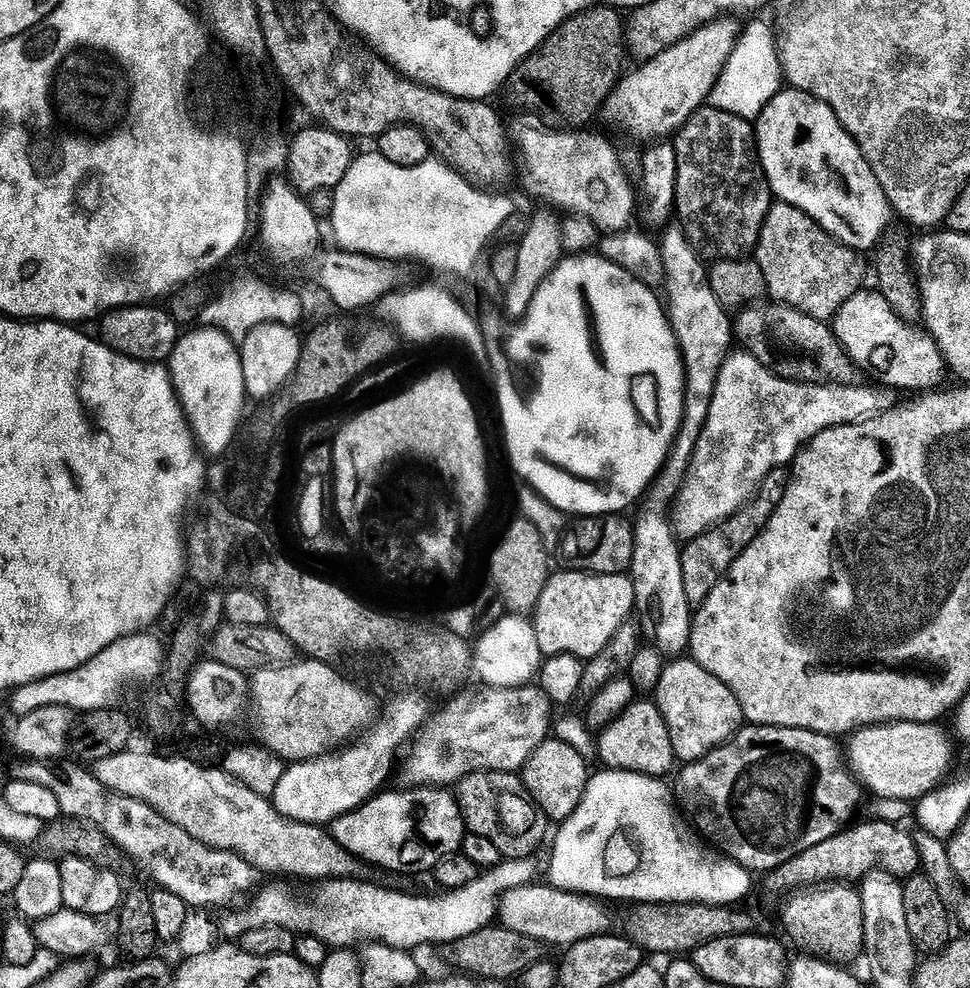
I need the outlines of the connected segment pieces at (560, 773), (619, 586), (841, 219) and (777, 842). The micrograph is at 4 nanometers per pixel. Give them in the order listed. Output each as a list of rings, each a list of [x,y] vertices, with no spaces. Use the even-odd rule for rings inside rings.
[[[547,738],[537,747],[522,769],[522,787],[530,797],[533,805],[537,809],[541,808],[550,819],[555,822],[563,822],[572,817],[574,810],[578,810],[578,806],[582,802],[582,798],[586,794],[586,786],[590,779],[590,771],[588,772],[588,760],[586,756],[568,745],[566,742],[557,738]]]
[[[556,570],[549,575],[546,586],[542,590],[542,598],[538,598],[536,611],[530,621],[537,634],[538,646],[541,648],[541,654],[544,658],[570,654],[571,656],[576,656],[578,659],[587,662],[592,660],[596,655],[601,653],[603,649],[605,649],[606,644],[614,638],[614,634],[618,632],[620,627],[629,623],[630,618],[628,618],[628,615],[633,615],[635,607],[636,595],[634,594],[631,575],[625,574],[622,576],[615,576],[614,574],[602,574],[601,576],[595,576],[592,572],[569,572],[567,570]]]
[[[788,86],[765,106],[754,127],[760,166],[768,179],[768,185],[772,187],[773,197],[779,203],[794,206],[814,218],[814,222],[818,222],[818,226],[822,226],[822,230],[829,232],[838,242],[861,254],[867,254],[868,251],[871,253],[881,241],[880,234],[887,228],[888,222],[893,220],[894,213],[882,186],[878,186],[878,178],[874,178],[867,166],[847,168],[844,165],[844,160],[850,159],[852,152],[854,156],[857,146],[842,122],[838,122],[834,110],[830,110],[826,102]]]
[[[782,750],[760,764],[752,764],[748,770],[754,770],[754,776],[736,776],[732,786],[728,788],[726,802],[722,802],[726,808],[726,816],[730,818],[734,830],[736,830],[736,840],[740,844],[746,844],[746,848],[752,848],[754,852],[762,854],[772,862],[777,870],[799,861],[814,846],[814,831],[811,829],[812,812],[808,812],[808,754],[800,750]],[[756,770],[764,770],[764,776],[774,776],[774,778],[756,778]]]

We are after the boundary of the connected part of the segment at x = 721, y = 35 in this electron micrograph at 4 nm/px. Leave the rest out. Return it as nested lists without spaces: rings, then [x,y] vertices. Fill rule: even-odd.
[[[739,19],[711,20],[694,34],[682,38],[682,42],[662,50],[662,54],[653,60],[643,61],[637,72],[629,76],[627,73],[608,95],[606,113],[609,122],[629,132],[634,139],[648,140],[646,142],[660,142],[679,132],[697,110],[709,103],[709,96],[723,73],[741,31]]]

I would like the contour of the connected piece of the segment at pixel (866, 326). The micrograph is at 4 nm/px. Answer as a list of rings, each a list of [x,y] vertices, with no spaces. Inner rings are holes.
[[[868,291],[854,293],[837,310],[834,317],[837,342],[861,373],[872,371],[882,383],[892,388],[935,389],[946,373],[944,356],[936,341],[923,327],[903,321],[880,292]]]

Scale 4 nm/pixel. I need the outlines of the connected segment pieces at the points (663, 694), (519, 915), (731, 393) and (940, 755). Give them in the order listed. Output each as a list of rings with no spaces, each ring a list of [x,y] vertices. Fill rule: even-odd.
[[[676,658],[663,667],[654,702],[666,718],[670,742],[680,762],[701,760],[708,756],[720,745],[729,743],[745,723],[742,706],[728,685],[691,658]]]
[[[528,883],[522,888],[510,890],[499,898],[498,920],[503,927],[539,941],[544,946],[571,946],[586,938],[605,935],[606,920],[593,899],[582,897],[575,892],[563,892],[560,888],[551,886],[539,888],[537,884]]]
[[[736,350],[724,361],[714,386],[714,402],[710,402],[710,414],[706,426],[698,438],[698,444],[692,454],[688,473],[670,508],[672,531],[681,541],[687,542],[700,536],[707,528],[712,528],[728,520],[756,492],[756,487],[771,474],[775,468],[791,465],[800,453],[803,445],[811,442],[815,436],[828,428],[837,428],[843,424],[858,424],[883,411],[886,403],[882,397],[870,388],[844,386],[819,382],[801,382],[799,379],[778,377],[766,366],[755,360],[751,353]]]
[[[898,722],[897,724],[877,724],[870,728],[861,728],[851,737],[852,745],[846,748],[850,767],[861,785],[873,797],[882,799],[904,799],[917,802],[945,783],[947,772],[952,768],[952,744],[939,723],[915,724]]]

